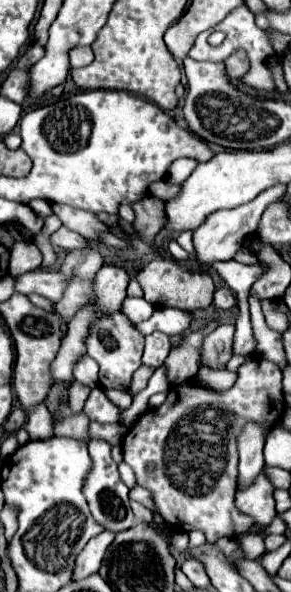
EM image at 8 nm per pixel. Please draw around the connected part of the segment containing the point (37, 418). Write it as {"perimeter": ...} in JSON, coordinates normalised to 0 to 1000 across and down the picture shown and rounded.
{"perimeter":[[[155,682],[120,686],[120,693],[93,696],[93,730],[107,740],[155,740],[182,733],[182,716],[175,716],[175,699]]]}

